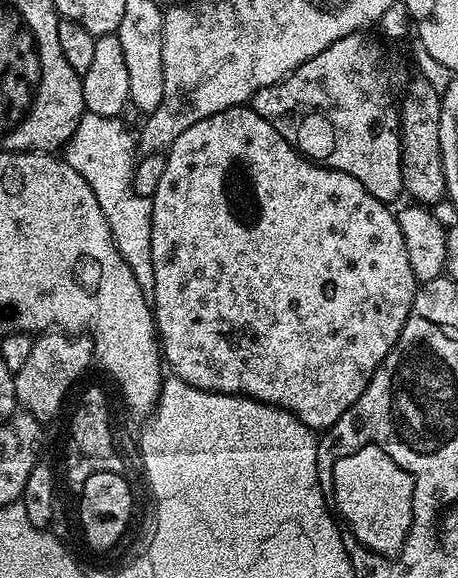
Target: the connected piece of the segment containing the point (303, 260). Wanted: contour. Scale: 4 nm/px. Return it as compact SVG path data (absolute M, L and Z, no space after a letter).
M234 105L232 109L226 109L212 117L201 119L201 123L193 123L193 127L189 127L189 131L181 131L181 135L177 135L177 139L172 143L170 149L166 150L165 154L167 157L165 171L162 172L156 193L149 198L151 203L151 262L153 263L155 279L153 312L164 362L169 366L170 372L174 376L180 377L181 380L193 387L214 393L237 393L244 397L253 397L257 401L264 401L266 405L275 405L279 409L289 411L294 417L301 419L301 423L305 423L313 430L326 431L330 429L333 423L337 423L337 419L341 419L341 415L345 415L345 411L349 411L349 407L353 407L353 403L357 403L357 399L371 381L371 376L379 369L381 362L387 358L389 351L397 343L415 298L417 282L413 275L413 267L409 267L409 251L405 251L405 239L401 235L398 216L394 212L390 213L387 210L390 208L384 202L369 195L369 191L365 191L365 187L361 187L361 183L357 183L357 179L353 179L353 175L345 175L336 169L328 169L326 165L317 165L314 161L308 161L268 121L261 119L261 115L257 115L257 111L253 111L247 105Z

